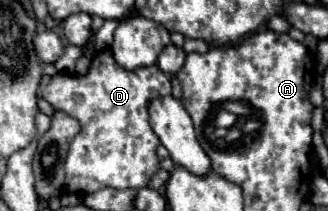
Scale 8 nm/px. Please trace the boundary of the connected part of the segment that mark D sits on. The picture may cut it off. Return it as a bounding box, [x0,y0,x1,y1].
[42,49,170,195]

